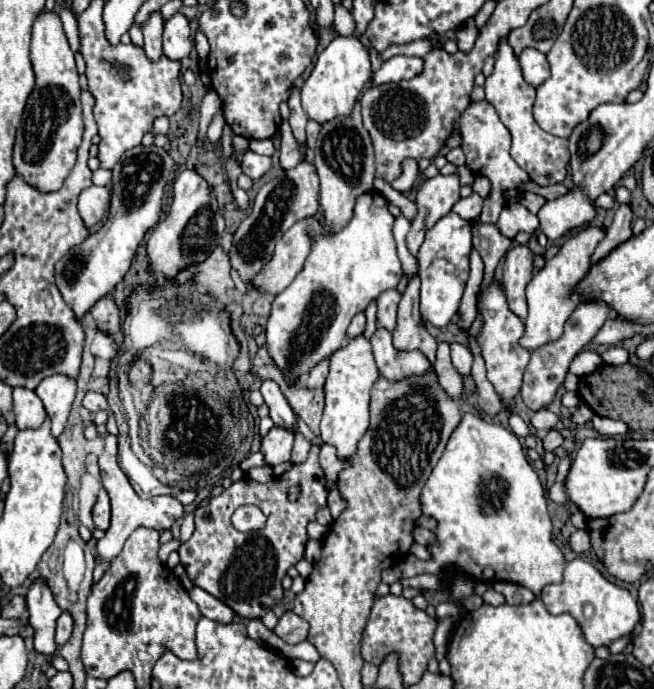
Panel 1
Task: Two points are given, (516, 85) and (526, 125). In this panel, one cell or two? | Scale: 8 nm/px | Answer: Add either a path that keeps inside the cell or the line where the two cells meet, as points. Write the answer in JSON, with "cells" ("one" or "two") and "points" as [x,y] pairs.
{"cells":"one","points":[[513,102]]}

